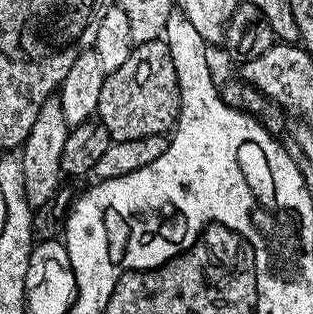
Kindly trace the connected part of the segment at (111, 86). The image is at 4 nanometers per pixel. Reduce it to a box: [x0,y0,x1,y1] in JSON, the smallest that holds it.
[96,39,180,143]

